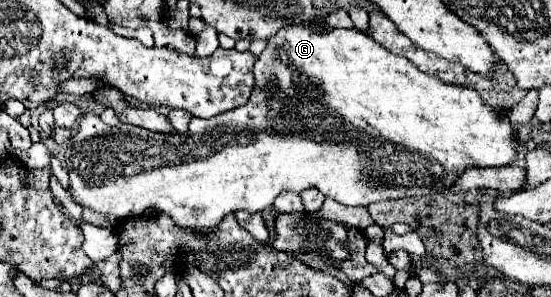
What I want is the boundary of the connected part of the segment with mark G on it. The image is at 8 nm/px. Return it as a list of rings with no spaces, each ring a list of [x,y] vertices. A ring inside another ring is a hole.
[[[292,25],[292,27],[286,27],[286,29],[280,29],[274,37],[270,37],[268,39],[268,47],[262,51],[262,55],[258,57],[258,61],[256,61],[256,65],[254,65],[254,77],[256,77],[256,85],[254,85],[254,91],[252,91],[252,97],[248,99],[248,103],[246,105],[242,105],[242,107],[236,107],[236,109],[232,109],[232,111],[226,111],[226,113],[220,113],[220,115],[216,115],[216,117],[210,117],[210,119],[196,119],[196,117],[192,117],[192,125],[190,125],[190,131],[186,133],[186,135],[162,135],[162,133],[152,133],[152,131],[146,131],[146,129],[142,129],[142,127],[134,127],[134,125],[128,125],[128,123],[120,123],[120,125],[116,125],[116,127],[110,127],[110,125],[106,125],[96,113],[86,113],[86,115],[82,115],[82,119],[80,119],[80,123],[78,123],[78,129],[76,129],[76,133],[72,133],[72,137],[70,137],[70,141],[68,141],[68,153],[66,153],[66,169],[68,169],[68,175],[70,175],[70,193],[72,193],[72,197],[74,197],[74,201],[78,203],[78,205],[82,205],[82,207],[90,207],[90,209],[94,209],[94,211],[98,211],[98,213],[104,213],[104,215],[114,215],[116,219],[128,219],[128,217],[140,217],[148,207],[156,207],[158,211],[162,211],[162,213],[166,213],[166,215],[170,215],[172,219],[174,219],[174,223],[176,225],[180,225],[182,229],[190,229],[190,231],[200,231],[200,233],[216,233],[216,229],[218,229],[218,223],[228,215],[228,213],[236,213],[236,211],[240,211],[240,209],[244,209],[244,211],[250,211],[250,213],[258,213],[258,211],[262,211],[262,209],[266,209],[266,207],[270,207],[272,203],[274,203],[274,199],[282,193],[282,191],[294,191],[294,193],[300,193],[300,191],[304,191],[304,189],[318,189],[322,195],[326,195],[326,197],[332,197],[334,201],[338,201],[338,203],[342,203],[342,205],[350,205],[350,207],[358,207],[358,205],[370,205],[370,203],[374,203],[374,201],[382,201],[382,199],[400,199],[400,197],[420,197],[420,195],[426,195],[426,193],[430,193],[430,189],[434,189],[434,191],[444,191],[444,189],[450,189],[452,185],[454,185],[454,181],[466,171],[466,169],[470,169],[470,167],[504,167],[504,165],[510,165],[514,159],[516,159],[516,155],[518,155],[518,141],[516,141],[516,131],[512,129],[512,125],[510,125],[510,119],[508,119],[508,115],[506,113],[498,113],[498,111],[494,111],[494,109],[490,109],[484,101],[482,101],[482,97],[478,95],[478,91],[476,89],[470,89],[470,87],[460,87],[460,85],[450,85],[450,83],[444,83],[444,81],[440,81],[438,77],[434,77],[434,75],[426,75],[426,73],[422,73],[420,69],[416,69],[408,59],[404,59],[404,57],[400,57],[400,55],[392,55],[390,51],[386,51],[386,49],[382,49],[382,45],[378,45],[368,33],[362,33],[362,31],[358,31],[358,29],[332,29],[330,33],[322,33],[322,25],[318,25],[318,27],[312,27],[312,25]]]

